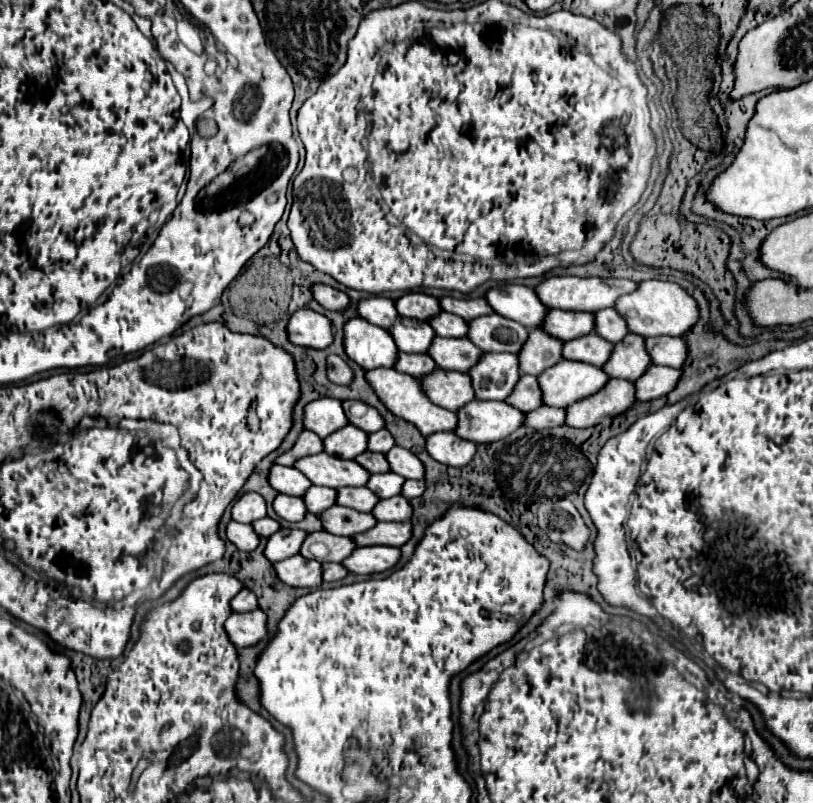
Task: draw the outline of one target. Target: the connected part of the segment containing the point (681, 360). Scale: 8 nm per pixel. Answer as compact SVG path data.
M654 337L648 339L648 353L652 351L656 365L668 365L668 367L684 367L688 359L688 343L684 337Z

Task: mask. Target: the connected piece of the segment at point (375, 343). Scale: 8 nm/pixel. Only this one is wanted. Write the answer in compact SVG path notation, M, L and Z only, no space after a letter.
M350 319L344 325L344 333L344 349L348 357L366 371L396 365L400 351L386 329L380 329L366 319Z

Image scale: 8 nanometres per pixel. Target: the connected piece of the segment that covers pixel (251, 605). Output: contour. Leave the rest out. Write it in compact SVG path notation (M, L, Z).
M242 589L232 599L232 611L254 611L258 609L258 597L250 589Z

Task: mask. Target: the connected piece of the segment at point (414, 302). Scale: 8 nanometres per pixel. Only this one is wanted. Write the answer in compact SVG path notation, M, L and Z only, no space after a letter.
M406 293L396 301L396 307L400 309L402 317L412 317L420 321L430 321L432 317L442 313L440 299L426 293Z

